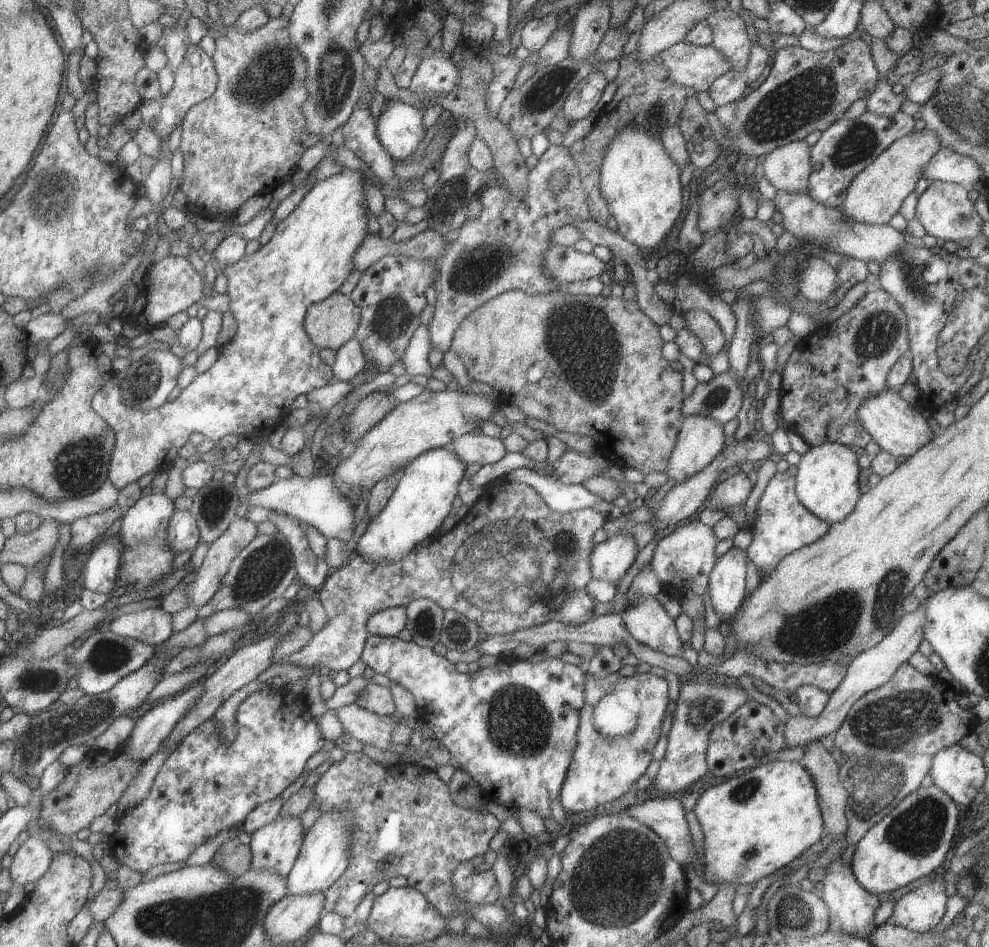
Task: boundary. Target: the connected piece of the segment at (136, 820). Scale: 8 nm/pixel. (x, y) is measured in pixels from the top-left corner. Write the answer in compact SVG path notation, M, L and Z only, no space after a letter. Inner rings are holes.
M283 686L280 689L273 689L272 687L270 689L261 689L246 696L241 701L241 704L239 704L237 712L235 712L235 722L236 737L230 745L225 746L222 743L222 739L218 734L220 727L216 722L213 722L211 718L203 721L195 730L192 730L192 732L183 738L176 746L175 750L171 751L166 756L163 764L159 767L159 772L155 775L147 798L117 820L117 823L119 821L118 828L107 840L111 847L110 854L116 858L117 863L143 874L152 866L157 866L157 864L165 864L165 862L169 864L169 862L177 861L183 862L197 846L203 844L208 838L215 836L219 830L228 826L240 827L243 818L245 818L253 808L259 806L259 804L263 804L263 802L267 802L267 800L271 800L271 798L277 797L286 786L289 786L302 773L307 758L315 754L315 752L323 746L323 736L321 736L316 720L311 713L309 713L309 707L305 697L302 694L293 694L287 686Z

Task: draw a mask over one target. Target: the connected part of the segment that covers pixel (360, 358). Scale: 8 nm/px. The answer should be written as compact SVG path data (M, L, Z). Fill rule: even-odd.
M355 338L344 342L335 352L335 359L331 370L333 377L343 382L349 382L364 368L364 354L359 341Z

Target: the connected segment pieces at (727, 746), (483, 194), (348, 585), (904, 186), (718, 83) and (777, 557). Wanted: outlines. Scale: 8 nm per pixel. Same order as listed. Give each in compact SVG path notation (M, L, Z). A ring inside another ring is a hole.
M749 699L712 726L706 748L708 771L713 776L727 776L727 774L734 776L737 770L753 769L761 756L786 749L788 744L784 737L784 724L785 722L773 715L769 707Z
M549 145L538 158L535 166L528 169L526 189L522 193L510 193L501 182L479 190L479 216L466 218L458 227L448 230L442 236L445 244L442 253L428 260L434 269L432 284L436 290L434 313L427 326L434 350L447 351L456 326L474 308L507 290L534 295L563 290L568 295L588 297L601 292L604 284L599 277L571 281L561 286L544 267L543 253L555 245L551 241L553 230L591 218L587 197L580 183L579 167L571 158L569 149L563 145ZM555 169L563 169L568 176L568 183L559 191L553 191L548 186L548 176Z
M504 479L497 480L493 484L483 488L482 493L473 503L473 506L467 511L462 520L455 523L443 534L436 534L431 539L430 544L427 546L417 545L405 558L390 563L372 563L365 561L363 557L354 554L349 561L347 561L341 568L331 571L331 574L325 579L325 582L320 587L318 599L322 604L324 614L326 616L325 624L321 630L312 634L311 640L301 647L297 652L292 655L287 655L283 663L294 664L297 666L312 667L313 664L320 664L326 666L329 670L347 670L357 659L360 658L361 651L363 650L368 632L366 629L367 619L376 612L385 610L389 607L406 607L411 601L415 599L429 599L438 604L443 610L451 609L456 613L462 614L467 620L475 622L477 626L487 635L502 635L509 634L517 629L527 628L535 625L542 625L549 621L557 621L566 625L580 625L587 621L592 610L593 605L596 603L587 593L585 583L592 578L590 575L590 552L593 548L591 535L595 530L601 528L605 522L603 515L599 514L591 507L586 509L575 509L566 513L558 513L551 510L546 502L525 483L512 483Z
M925 128L895 139L869 166L851 180L839 207L842 213L857 222L887 223L891 216L900 210L901 201L913 191L917 180L923 176L922 172L931 155L942 146L944 144L937 135Z
M729 70L711 82L707 93L718 107L742 99L747 85L748 82L741 72Z
M775 471L765 486L758 503L755 515L751 519L752 542L745 552L753 562L757 573L762 568L761 579L765 578L779 564L779 561L790 552L821 538L831 525L805 508L794 491L795 477L788 471Z

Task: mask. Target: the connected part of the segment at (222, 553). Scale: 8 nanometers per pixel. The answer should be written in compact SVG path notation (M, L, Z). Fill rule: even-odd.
M233 517L225 532L209 545L201 566L195 570L195 580L190 584L189 607L201 607L217 592L229 563L258 534L255 526L245 517Z

